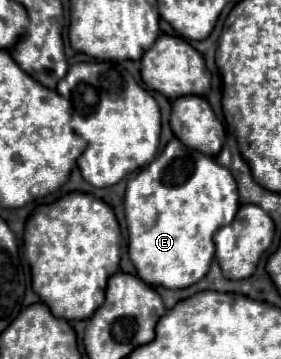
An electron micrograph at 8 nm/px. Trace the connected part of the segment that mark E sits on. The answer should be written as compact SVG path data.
M173 137L157 159L139 169L127 183L129 257L137 275L149 285L167 289L185 289L197 283L213 261L215 231L231 224L237 209L239 191L231 171Z

